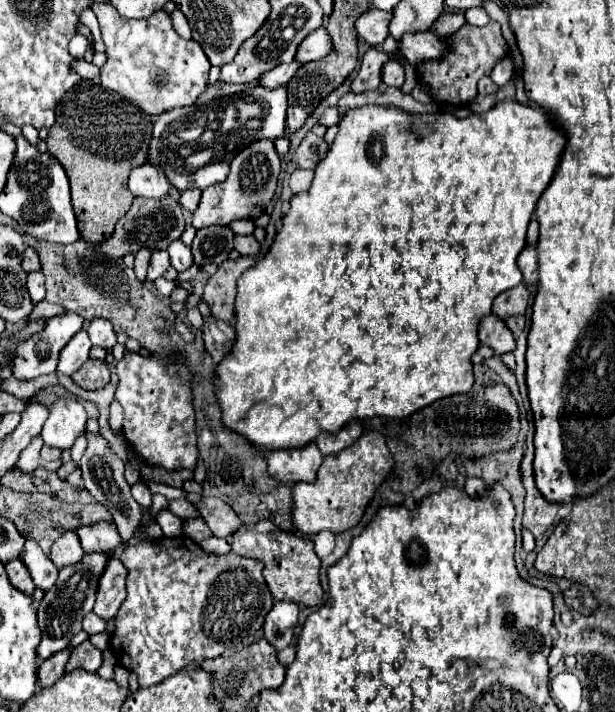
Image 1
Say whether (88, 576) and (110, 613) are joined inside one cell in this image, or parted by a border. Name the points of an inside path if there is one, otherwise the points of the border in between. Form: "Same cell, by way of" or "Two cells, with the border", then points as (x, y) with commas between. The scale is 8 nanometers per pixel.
Two cells, with the border (92, 612), (94, 603), (96, 602), (96, 591), (99, 589), (100, 575), (103, 575), (104, 567), (107, 567), (109, 556)

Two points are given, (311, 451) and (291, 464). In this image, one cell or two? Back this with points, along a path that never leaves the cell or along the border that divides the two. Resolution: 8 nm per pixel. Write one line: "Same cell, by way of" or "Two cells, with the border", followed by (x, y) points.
Same cell, by way of (299, 466)

